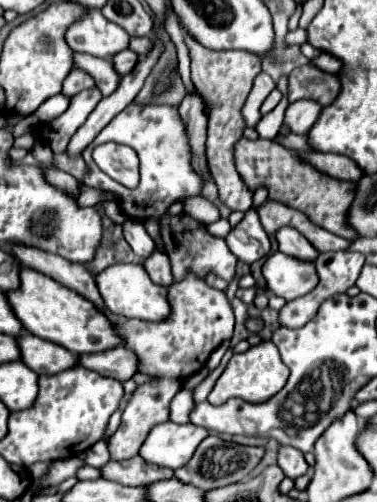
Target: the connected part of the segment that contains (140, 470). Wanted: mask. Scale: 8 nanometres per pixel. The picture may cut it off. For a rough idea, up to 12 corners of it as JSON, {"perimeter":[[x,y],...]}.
{"perimeter":[[141,456],[107,462],[103,476],[127,486],[171,480],[173,470]]}

